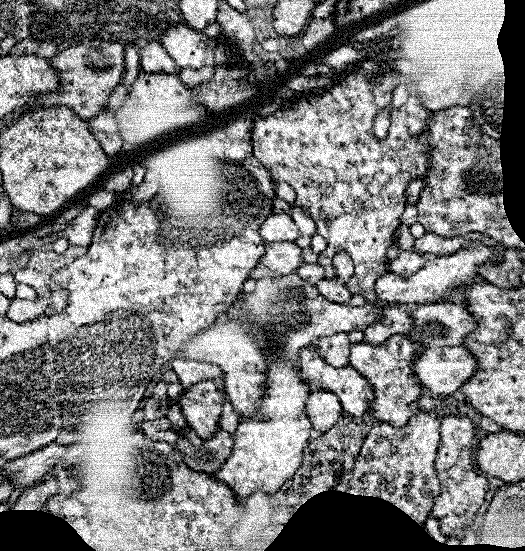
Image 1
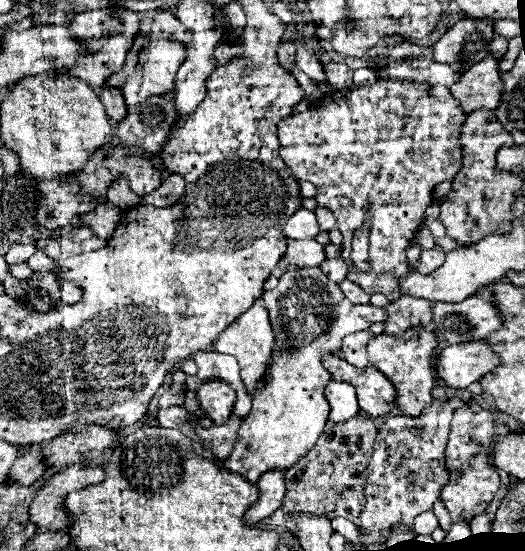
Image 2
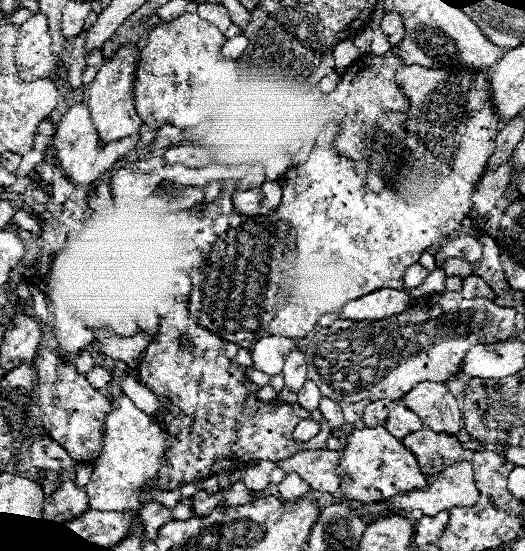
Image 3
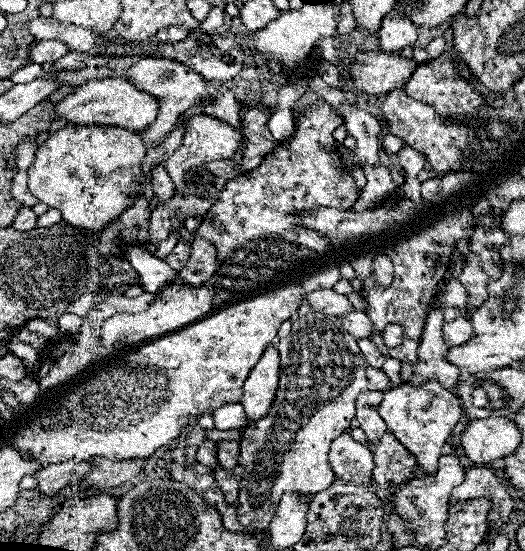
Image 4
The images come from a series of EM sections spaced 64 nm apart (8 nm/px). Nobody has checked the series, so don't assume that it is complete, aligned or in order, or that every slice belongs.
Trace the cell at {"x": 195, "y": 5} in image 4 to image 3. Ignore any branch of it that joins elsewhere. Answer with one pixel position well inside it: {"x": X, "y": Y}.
{"x": 10, "y": 162}

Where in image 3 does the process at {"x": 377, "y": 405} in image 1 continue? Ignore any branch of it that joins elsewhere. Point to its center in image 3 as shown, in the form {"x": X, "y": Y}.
{"x": 372, "y": 466}

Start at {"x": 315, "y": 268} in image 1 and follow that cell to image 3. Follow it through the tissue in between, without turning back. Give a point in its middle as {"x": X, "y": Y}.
{"x": 309, "y": 399}

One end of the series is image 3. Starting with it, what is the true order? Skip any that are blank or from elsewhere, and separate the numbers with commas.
3, 4, 2, 1

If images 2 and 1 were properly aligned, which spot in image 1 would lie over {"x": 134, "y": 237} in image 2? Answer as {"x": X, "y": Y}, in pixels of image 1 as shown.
{"x": 112, "y": 241}

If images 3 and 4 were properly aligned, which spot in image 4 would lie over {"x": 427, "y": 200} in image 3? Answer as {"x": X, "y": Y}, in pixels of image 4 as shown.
{"x": 149, "y": 409}

